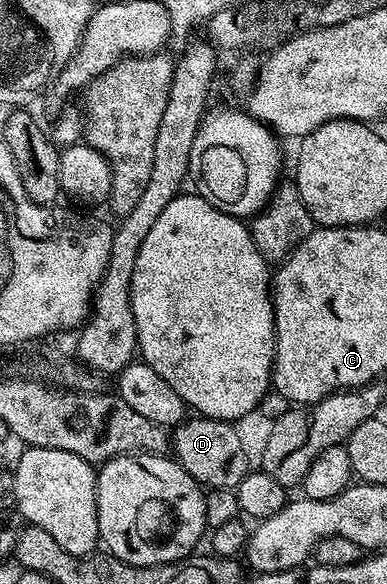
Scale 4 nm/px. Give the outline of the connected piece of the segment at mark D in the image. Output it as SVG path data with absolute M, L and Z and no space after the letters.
M190 415L173 426L172 453L184 471L188 471L188 475L192 475L192 479L196 479L207 490L237 490L238 484L252 469L252 463L244 455L233 424L211 417Z

